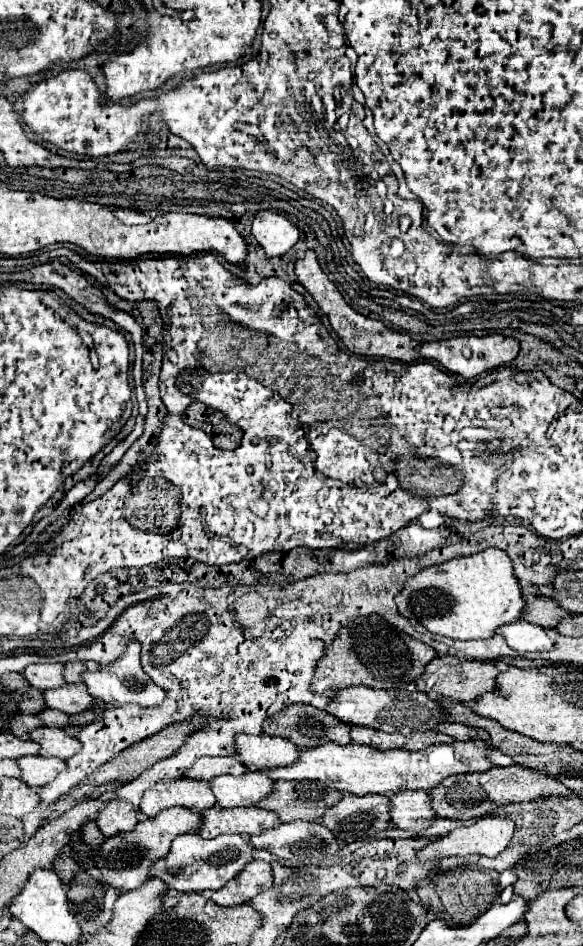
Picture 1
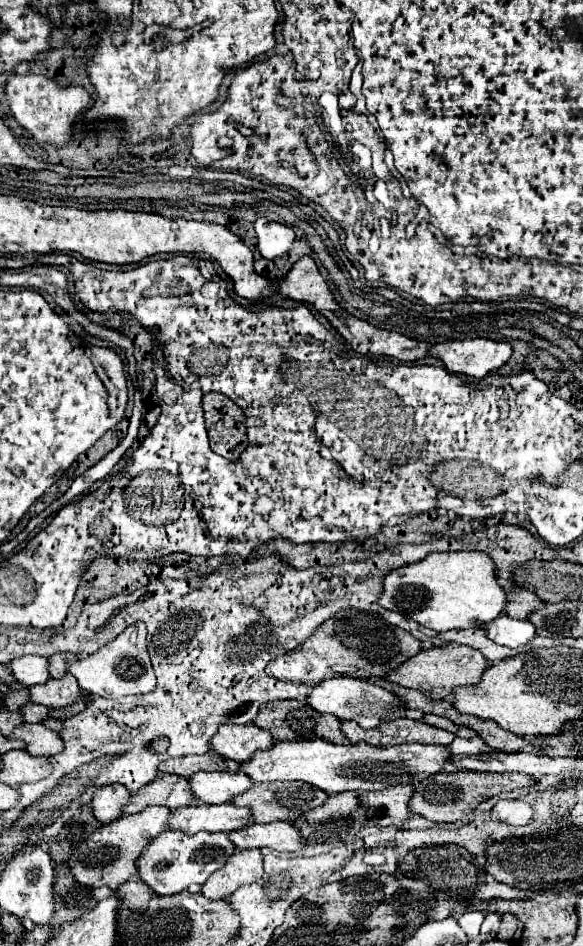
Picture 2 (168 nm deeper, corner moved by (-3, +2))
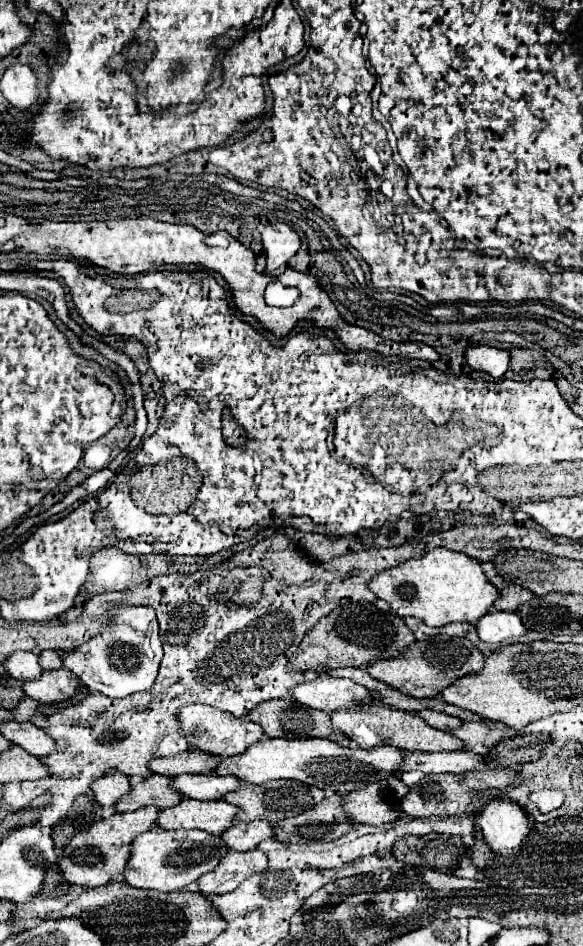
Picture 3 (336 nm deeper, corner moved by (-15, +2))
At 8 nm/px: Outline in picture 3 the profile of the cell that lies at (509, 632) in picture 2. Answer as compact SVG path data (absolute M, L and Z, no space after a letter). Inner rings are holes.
M488 612L480 622L476 624L478 636L484 642L500 644L504 640L520 640L528 634L528 628L524 628L522 618L514 612Z

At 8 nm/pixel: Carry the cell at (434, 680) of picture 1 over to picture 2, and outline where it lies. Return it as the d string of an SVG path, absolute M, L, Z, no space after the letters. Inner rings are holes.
M450 642L444 646L432 646L432 648L420 650L416 656L408 658L408 662L400 664L398 670L388 672L386 680L400 684L404 688L420 690L432 700L442 700L442 698L448 698L456 686L476 684L484 670L486 670L486 658L478 650Z

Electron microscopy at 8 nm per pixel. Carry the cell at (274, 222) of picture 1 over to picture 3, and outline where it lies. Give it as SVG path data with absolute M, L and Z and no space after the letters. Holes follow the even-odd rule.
M272 222L262 232L262 246L268 258L266 268L276 270L284 266L300 248L300 236L284 222Z

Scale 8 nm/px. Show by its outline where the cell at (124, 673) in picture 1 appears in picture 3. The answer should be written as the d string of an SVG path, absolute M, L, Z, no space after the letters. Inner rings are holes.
M120 606L114 612L114 622L104 634L92 638L84 646L64 656L64 666L74 672L90 690L110 698L126 698L134 692L150 690L156 682L162 644L158 636L156 612L148 606Z

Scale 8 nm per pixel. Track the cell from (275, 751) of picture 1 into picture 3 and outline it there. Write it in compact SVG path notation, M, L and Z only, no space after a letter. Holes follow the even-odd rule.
M188 704L182 706L178 710L180 714L180 724L184 728L184 734L188 734L188 742L194 748L200 748L204 752L210 754L218 754L222 758L228 756L236 756L248 750L248 746L252 746L254 742L260 742L264 738L264 728L248 718L236 718L228 712L220 712L212 706L204 706L204 704Z

